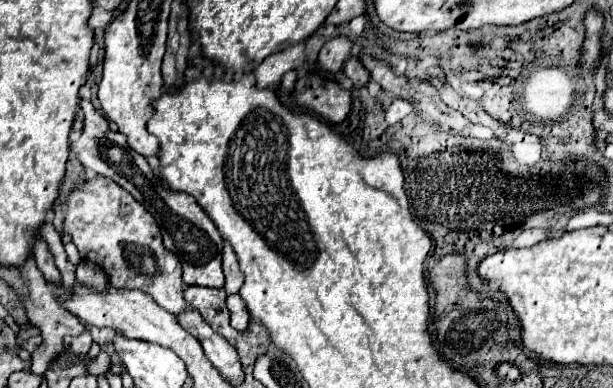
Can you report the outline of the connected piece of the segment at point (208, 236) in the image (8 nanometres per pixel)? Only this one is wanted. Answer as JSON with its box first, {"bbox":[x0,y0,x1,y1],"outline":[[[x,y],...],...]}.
{"bbox":[72,100,224,288],"outline":[[[82,100],[80,106],[86,116],[84,132],[80,140],[72,144],[72,150],[76,152],[76,158],[82,162],[82,166],[120,184],[154,216],[154,220],[162,228],[164,246],[172,254],[176,254],[182,262],[186,286],[222,288],[224,286],[224,274],[222,274],[224,240],[216,230],[216,226],[212,224],[212,220],[208,218],[208,214],[196,204],[196,200],[192,200],[192,196],[184,192],[168,190],[162,184],[162,180],[150,170],[146,158],[136,154],[132,148],[128,148],[126,138],[120,132],[112,132],[108,128],[108,120],[98,110],[94,110],[94,106],[88,100]]]}

